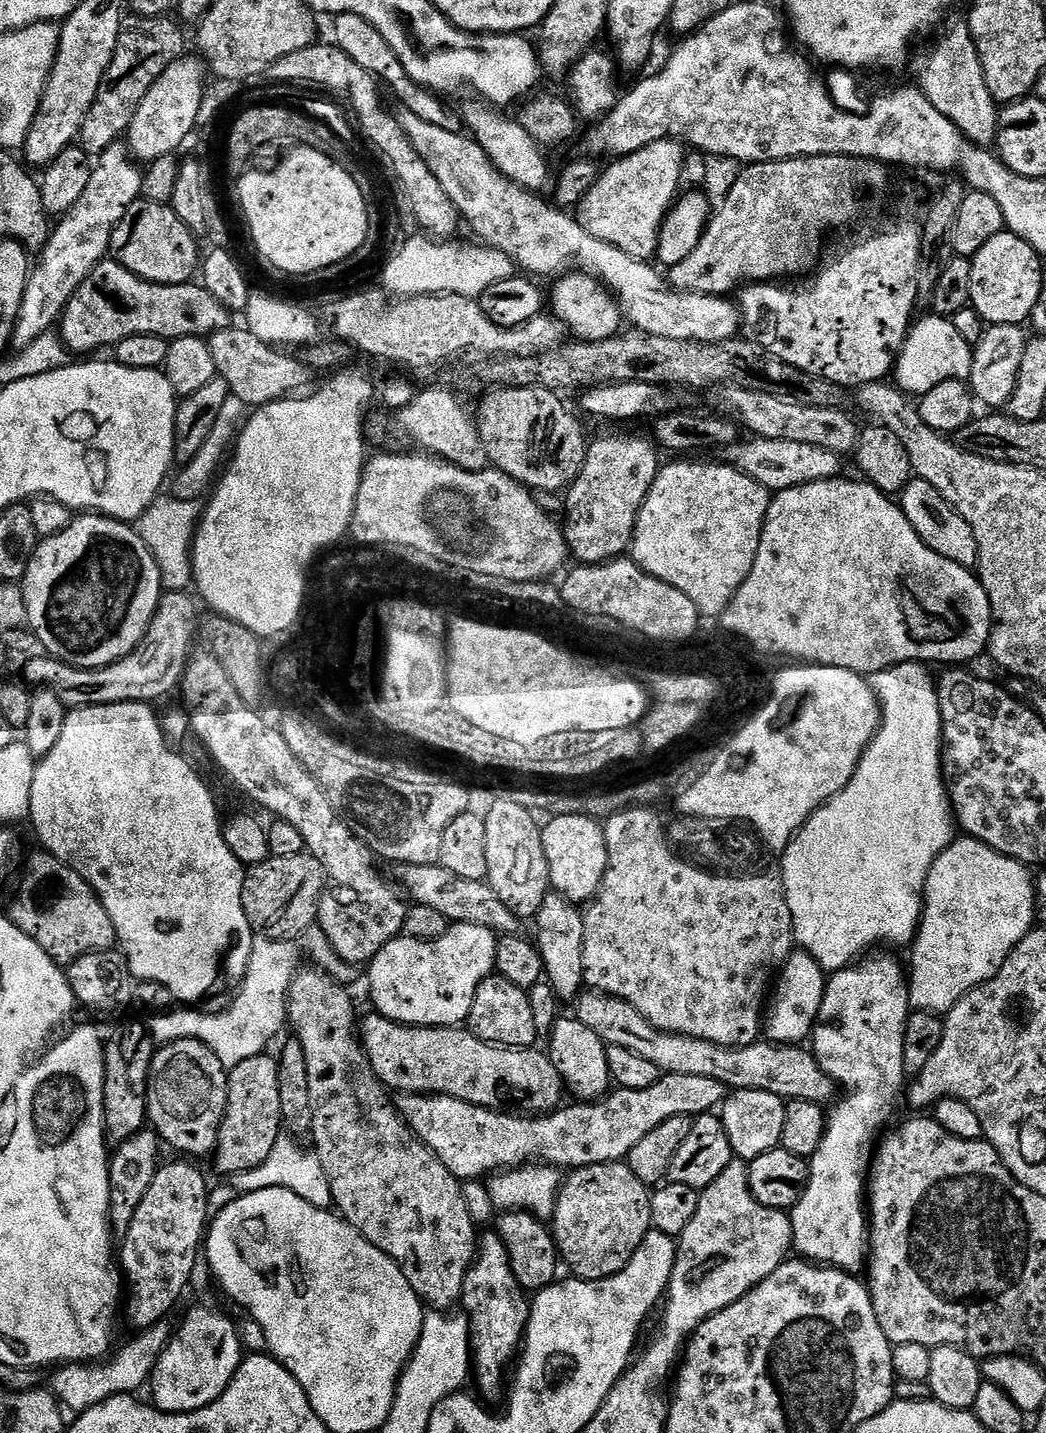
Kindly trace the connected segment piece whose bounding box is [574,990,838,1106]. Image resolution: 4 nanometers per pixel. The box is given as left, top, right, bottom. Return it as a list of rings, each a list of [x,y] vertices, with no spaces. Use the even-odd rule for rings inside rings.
[[[595,990],[581,991],[574,1007],[576,1007],[575,1019],[580,1020],[582,1026],[590,1026],[590,1030],[594,1030],[594,1034],[598,1034],[598,1038],[602,1038],[605,1045],[613,1044],[622,1046],[625,1050],[634,1050],[634,1054],[642,1054],[642,1058],[654,1062],[654,1066],[658,1066],[664,1074],[699,1074],[702,1078],[718,1078],[718,1082],[722,1082],[730,1090],[762,1090],[779,1096],[785,1102],[805,1100],[821,1106],[827,1105],[838,1092],[836,1081],[825,1074],[816,1057],[804,1046],[757,1042],[747,1044],[744,1048],[727,1048],[714,1042],[695,1040],[673,1032],[663,1032],[655,1028],[649,1020],[642,1018],[642,1014],[634,1010],[634,1006],[630,1006],[625,1000],[620,1000],[617,996],[607,996],[604,992]]]

